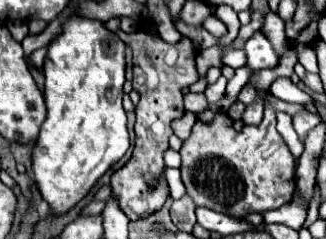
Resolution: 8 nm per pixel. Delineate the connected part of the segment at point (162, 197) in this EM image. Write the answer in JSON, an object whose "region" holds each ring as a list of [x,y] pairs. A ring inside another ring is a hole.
{"region":[[[138,30],[134,34],[116,32],[126,46],[132,48],[132,88],[140,94],[140,102],[136,106],[136,146],[134,154],[126,166],[112,174],[112,194],[116,196],[120,210],[128,216],[128,220],[140,220],[154,212],[158,212],[168,198],[168,182],[164,178],[164,152],[168,150],[168,138],[174,134],[172,122],[184,116],[182,90],[198,80],[196,62],[194,62],[194,44],[188,38],[170,46],[160,36],[146,34]]]}

